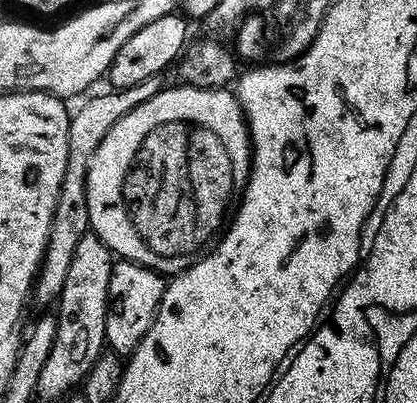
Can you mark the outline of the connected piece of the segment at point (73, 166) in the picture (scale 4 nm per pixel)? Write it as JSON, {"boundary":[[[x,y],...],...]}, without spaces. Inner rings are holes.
{"boundary":[[[161,74],[151,76],[143,80],[143,84],[135,84],[135,88],[123,88],[122,90],[106,89],[106,94],[90,93],[84,99],[78,110],[74,109],[69,116],[67,128],[67,168],[63,172],[63,184],[59,192],[59,200],[55,206],[55,216],[45,258],[41,261],[41,271],[37,274],[35,283],[35,302],[45,306],[56,303],[61,296],[61,289],[67,280],[67,268],[71,268],[71,256],[75,256],[75,248],[79,240],[83,240],[85,234],[90,233],[89,209],[87,208],[87,172],[89,171],[89,158],[95,156],[95,148],[103,144],[103,136],[111,132],[113,125],[127,112],[131,112],[139,104],[151,100],[163,88]],[[90,97],[90,98],[89,98]],[[89,98],[89,99],[88,99]]]}

